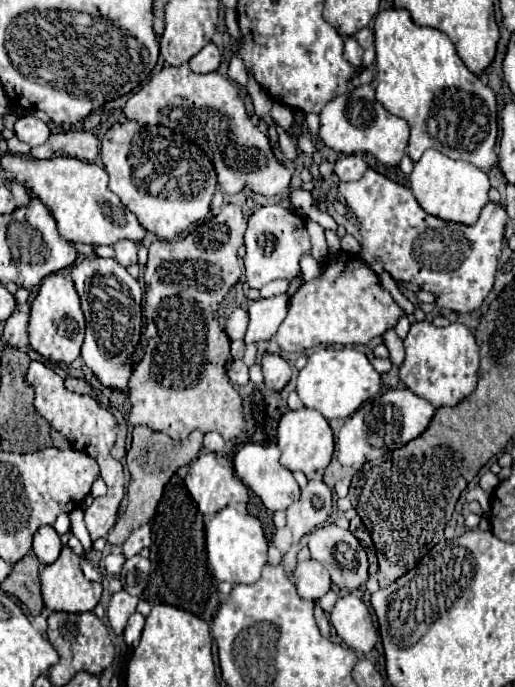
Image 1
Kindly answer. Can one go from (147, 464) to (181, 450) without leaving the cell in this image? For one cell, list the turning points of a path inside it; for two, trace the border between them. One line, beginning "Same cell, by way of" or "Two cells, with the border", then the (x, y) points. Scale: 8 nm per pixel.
Same cell, by way of (162, 457)

